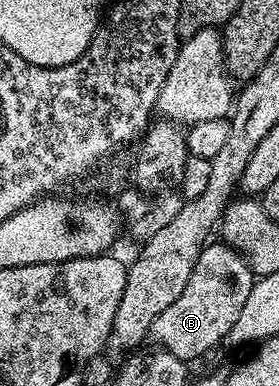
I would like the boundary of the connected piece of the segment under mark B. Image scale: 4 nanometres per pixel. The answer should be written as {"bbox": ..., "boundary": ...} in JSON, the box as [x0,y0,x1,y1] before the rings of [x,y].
{"bbox":[150,242,256,362],"boundary":[[[225,242],[214,243],[207,243],[200,258],[196,258],[196,266],[192,266],[192,274],[180,298],[176,298],[150,327],[150,336],[161,351],[176,354],[176,358],[187,362],[193,362],[197,356],[225,341],[256,281],[253,270],[237,250]]]}

